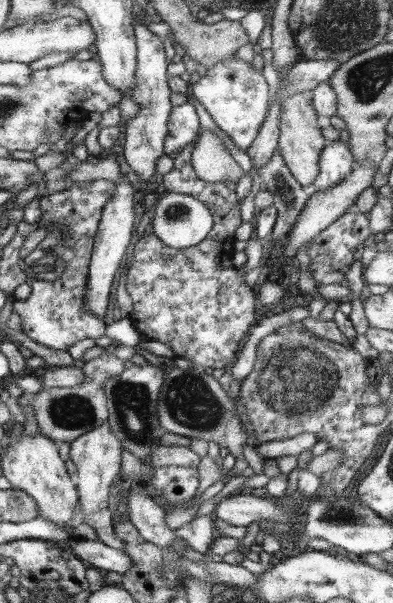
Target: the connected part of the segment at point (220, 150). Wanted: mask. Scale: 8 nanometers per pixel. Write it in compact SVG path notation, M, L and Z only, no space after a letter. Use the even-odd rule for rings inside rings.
M210 129L198 133L191 162L198 178L210 183L231 181L244 177L244 170L235 161L222 139Z

